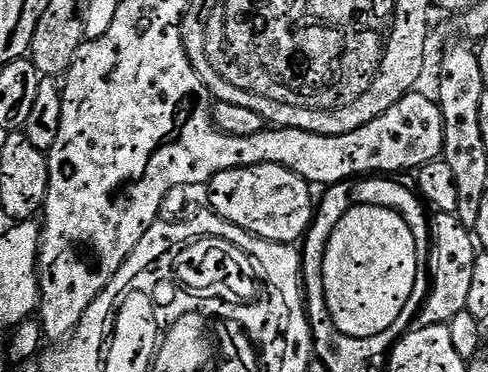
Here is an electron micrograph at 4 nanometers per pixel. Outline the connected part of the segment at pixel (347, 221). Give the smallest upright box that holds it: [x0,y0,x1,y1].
[323,204,417,337]

